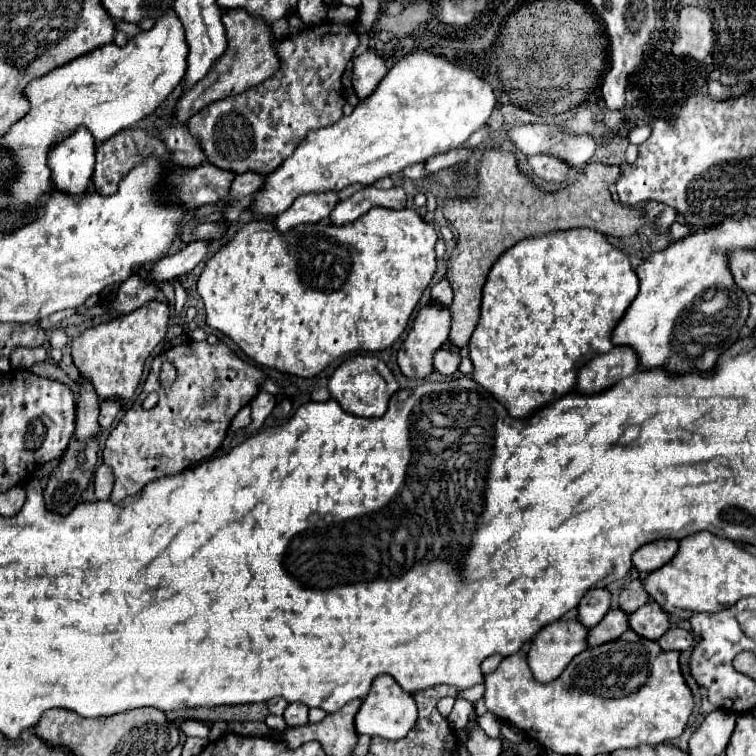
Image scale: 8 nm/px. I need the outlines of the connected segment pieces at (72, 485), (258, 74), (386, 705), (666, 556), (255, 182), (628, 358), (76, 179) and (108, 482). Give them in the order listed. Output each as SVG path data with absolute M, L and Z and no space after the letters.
M99 438L93 440L93 444L79 444L79 440L71 440L61 464L51 472L43 490L49 512L65 516L79 504L79 498L87 488L97 464L97 446Z
M227 10L221 16L221 22L225 26L227 36L227 48L223 56L215 60L215 64L209 70L209 76L199 80L195 86L185 90L185 94L175 104L175 118L185 124L193 114L201 112L211 102L223 100L233 94L245 92L249 86L257 86L261 80L267 80L277 70L277 54L275 48L271 48L271 26L263 20L257 20L249 16L245 10Z
M377 676L373 680L373 686L369 694L365 696L357 716L355 716L355 730L357 734L367 736L381 736L387 740L401 740L401 736L407 736L409 728L417 722L417 706L411 694L399 688L399 684L391 676Z
M657 540L657 542L649 542L641 548L637 548L633 552L633 566L639 572L653 572L657 568L661 568L663 564L667 564L675 552L679 548L677 540Z
M245 172L245 174L237 174L231 182L231 196L235 198L245 198L245 196L251 196L255 190L259 190L259 186L263 184L263 176L257 176L255 172Z
M615 346L613 350L589 360L577 374L575 392L599 394L621 378L635 374L639 368L637 354L627 346Z
M85 128L77 130L73 136L65 138L61 144L57 144L51 154L49 154L49 166L53 170L51 178L53 184L59 192L69 194L69 196L83 196L89 188L89 180L93 176L93 166L95 166L95 140L85 132Z
M101 464L95 472L95 496L97 496L97 500L109 500L113 482L115 482L113 470L107 464Z

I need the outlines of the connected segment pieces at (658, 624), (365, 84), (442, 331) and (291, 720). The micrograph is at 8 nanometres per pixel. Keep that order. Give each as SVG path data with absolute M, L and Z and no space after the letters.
M647 602L629 616L629 628L647 640L659 640L669 630L669 616L655 602Z
M367 50L359 58L355 58L353 60L353 90L359 96L359 100L369 98L385 74L387 74L387 66L373 50Z
M431 304L423 306L397 354L401 374L407 378L427 378L435 370L433 356L447 342L447 336L449 310Z
M295 702L295 704L289 704L289 706L287 706L287 710L285 710L283 716L285 716L287 726L289 726L289 728L295 728L295 726L307 724L307 714L309 714L309 708L307 708L305 704Z

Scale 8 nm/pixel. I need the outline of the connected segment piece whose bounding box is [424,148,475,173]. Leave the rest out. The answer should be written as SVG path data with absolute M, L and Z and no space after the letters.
M473 148L454 149L445 154L439 154L429 158L424 163L424 167L428 173L437 172L439 169L451 167L458 162L468 160L474 153L475 149Z

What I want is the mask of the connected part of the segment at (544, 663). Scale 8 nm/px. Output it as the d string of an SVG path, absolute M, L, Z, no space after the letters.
M577 620L553 622L541 628L533 638L531 650L527 654L535 680L555 680L567 668L569 660L587 648L587 632L589 630L577 624Z

